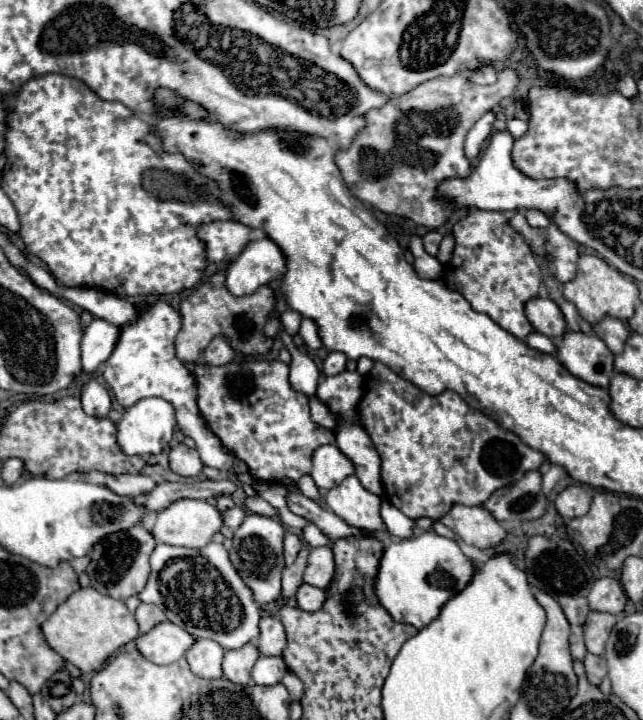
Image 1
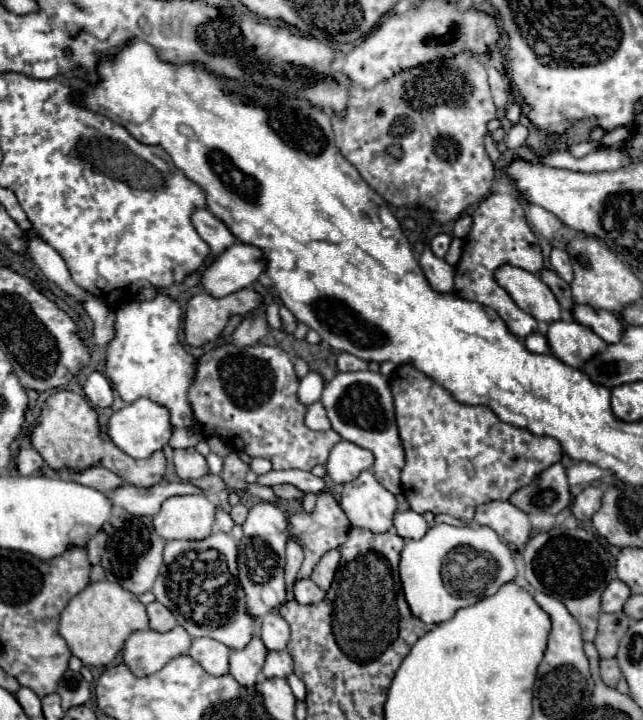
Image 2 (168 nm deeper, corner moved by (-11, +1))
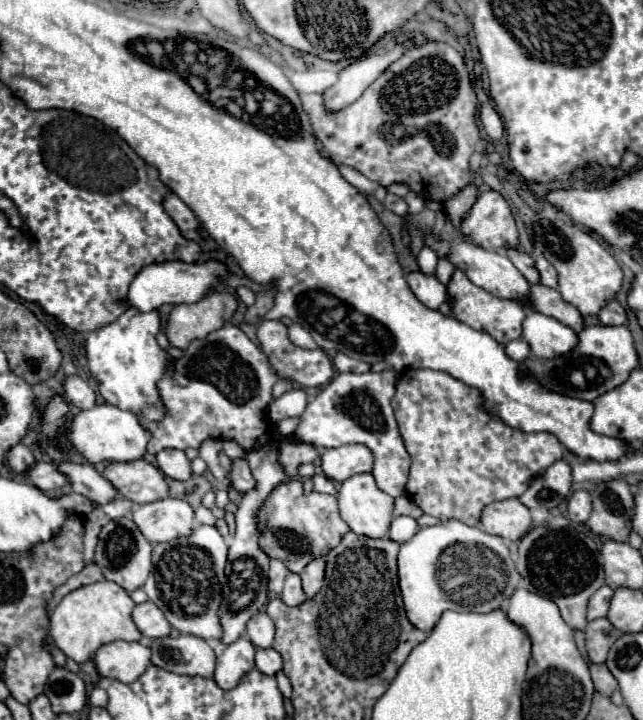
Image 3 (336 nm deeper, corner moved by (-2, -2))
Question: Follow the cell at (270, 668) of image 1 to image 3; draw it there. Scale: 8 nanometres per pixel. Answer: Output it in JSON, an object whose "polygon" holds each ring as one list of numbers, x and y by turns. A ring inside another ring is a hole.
{"polygon":[[258,649,256,651,256,669,264,675,276,675,282,669,282,657,274,649]]}

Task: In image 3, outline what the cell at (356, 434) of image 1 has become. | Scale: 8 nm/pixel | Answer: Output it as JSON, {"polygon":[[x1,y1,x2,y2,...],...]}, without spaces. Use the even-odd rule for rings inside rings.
{"polygon":[[386,369,382,373,338,373,328,385,324,385,314,401,308,403,298,425,296,439,314,443,316,447,340,447,350,443,366,445,374,455,374,481,390,497,404,495,404,485,410,469,410,455,404,449,402,437,396,427,390,399,396,387,396,371]]}

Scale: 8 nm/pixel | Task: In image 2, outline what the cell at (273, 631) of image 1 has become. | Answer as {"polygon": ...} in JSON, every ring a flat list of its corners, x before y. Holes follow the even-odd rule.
{"polygon":[[269,612,263,616,261,640,269,650,285,650,289,642,289,624,281,618,279,612]]}

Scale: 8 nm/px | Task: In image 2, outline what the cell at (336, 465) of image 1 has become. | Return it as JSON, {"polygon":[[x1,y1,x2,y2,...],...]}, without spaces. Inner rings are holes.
{"polygon":[[341,440,333,446,327,460,327,474,333,482,351,482,359,476,359,472,369,470,373,466,373,454,353,442]]}

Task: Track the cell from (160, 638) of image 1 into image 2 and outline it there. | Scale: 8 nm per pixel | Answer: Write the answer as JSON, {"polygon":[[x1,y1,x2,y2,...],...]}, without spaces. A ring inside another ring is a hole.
{"polygon":[[175,626,169,632,143,630,131,634,123,644,123,664,131,668,135,676,149,676,163,668,171,658,187,654,191,636,183,626]]}

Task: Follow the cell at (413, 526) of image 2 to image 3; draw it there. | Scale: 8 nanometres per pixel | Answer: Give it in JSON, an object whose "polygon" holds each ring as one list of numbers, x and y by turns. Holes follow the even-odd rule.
{"polygon":[[394,517,390,525,390,539,396,543,410,541,418,531,418,523,412,517]]}

